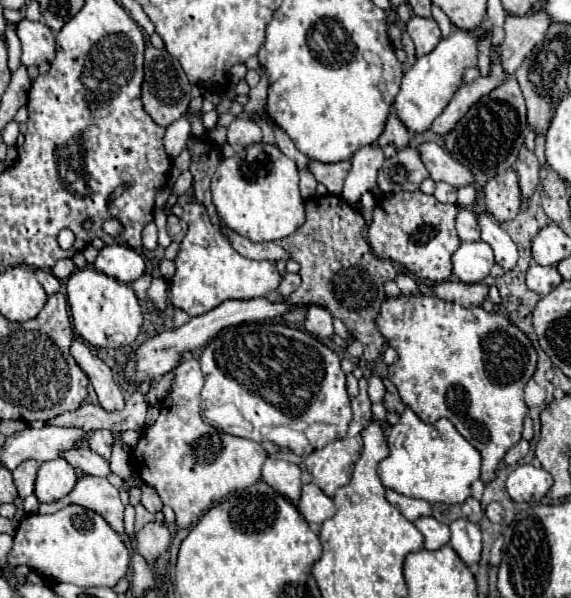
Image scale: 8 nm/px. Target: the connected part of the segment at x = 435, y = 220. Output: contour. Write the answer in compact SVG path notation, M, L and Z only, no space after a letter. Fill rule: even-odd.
M420 190L384 196L376 202L374 222L368 228L368 242L372 252L382 260L398 262L416 278L444 282L452 276L450 256L460 244L454 228L456 212L456 204L442 204L434 196L426 196Z

